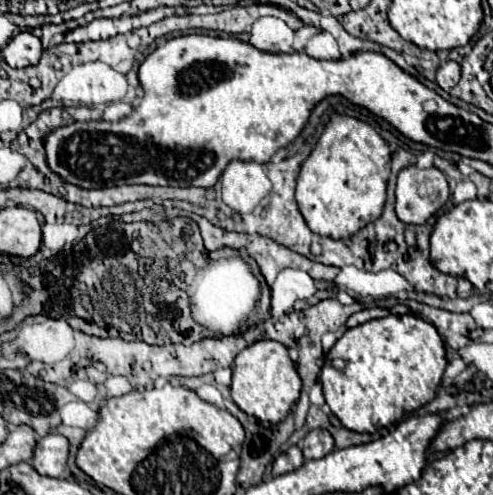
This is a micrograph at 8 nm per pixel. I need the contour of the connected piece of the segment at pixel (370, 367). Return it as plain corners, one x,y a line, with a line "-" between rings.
385,316
349,328
329,350
319,380
339,422
353,432
389,428
433,400
445,370
445,344
437,328
419,316

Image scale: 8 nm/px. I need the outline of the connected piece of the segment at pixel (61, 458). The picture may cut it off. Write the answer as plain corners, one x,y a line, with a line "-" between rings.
47,434
43,438
37,438
31,466
43,476
61,478
67,472
65,468
67,456
69,456
67,438
61,434

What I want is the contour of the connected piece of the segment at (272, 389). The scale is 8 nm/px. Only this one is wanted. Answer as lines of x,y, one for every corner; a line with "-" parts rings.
259,340
235,356
231,396
245,414
277,424
287,416
293,402
299,398
299,392
301,378
295,370
295,362
289,358
283,344
273,340

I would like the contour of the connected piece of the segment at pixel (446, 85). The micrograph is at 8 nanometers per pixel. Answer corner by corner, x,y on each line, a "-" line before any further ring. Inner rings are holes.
445,62
443,66
437,68
437,76
435,76
435,82
445,90
449,92
457,82
459,82
459,76
461,76
461,66
457,62

